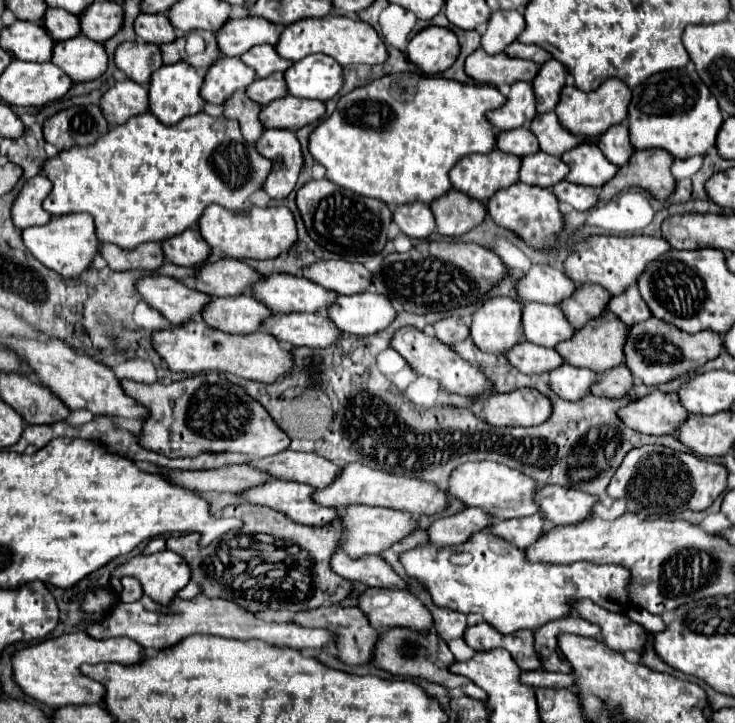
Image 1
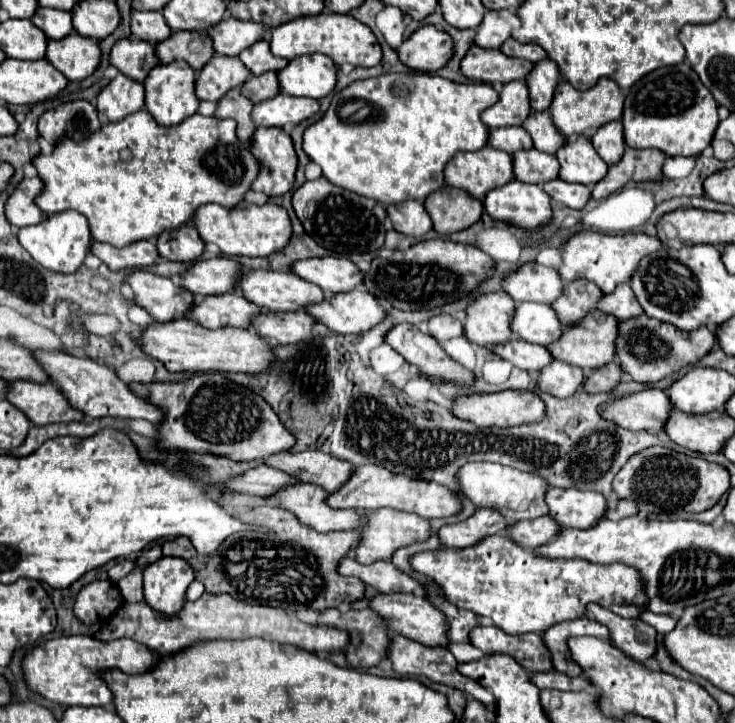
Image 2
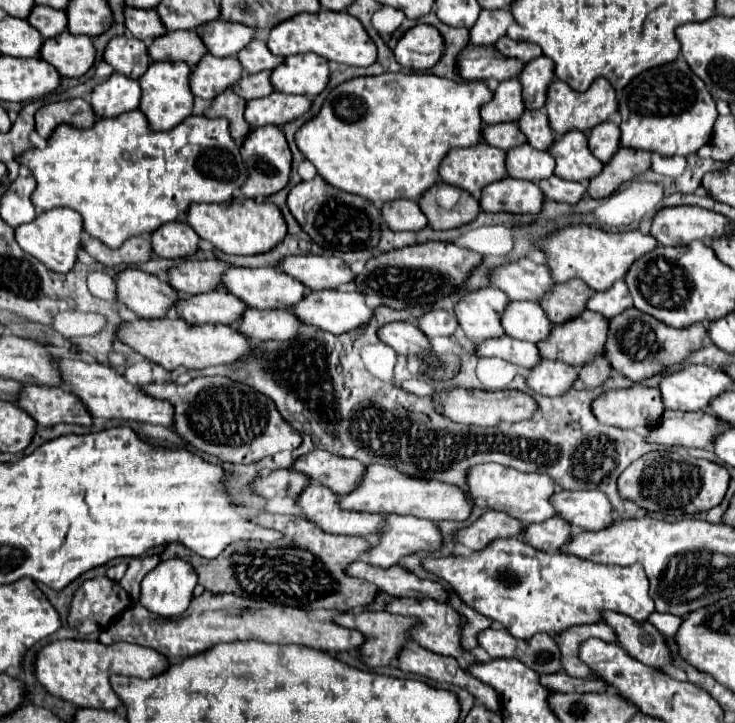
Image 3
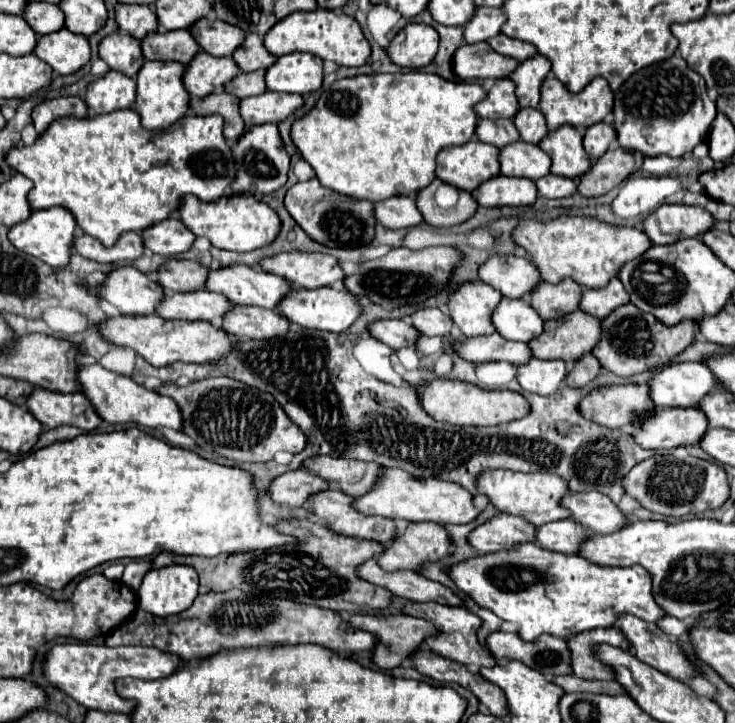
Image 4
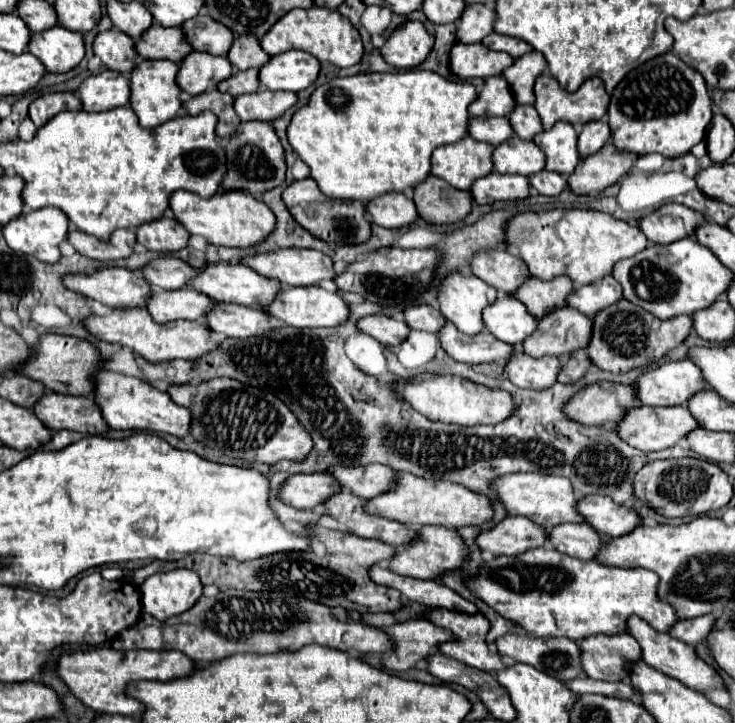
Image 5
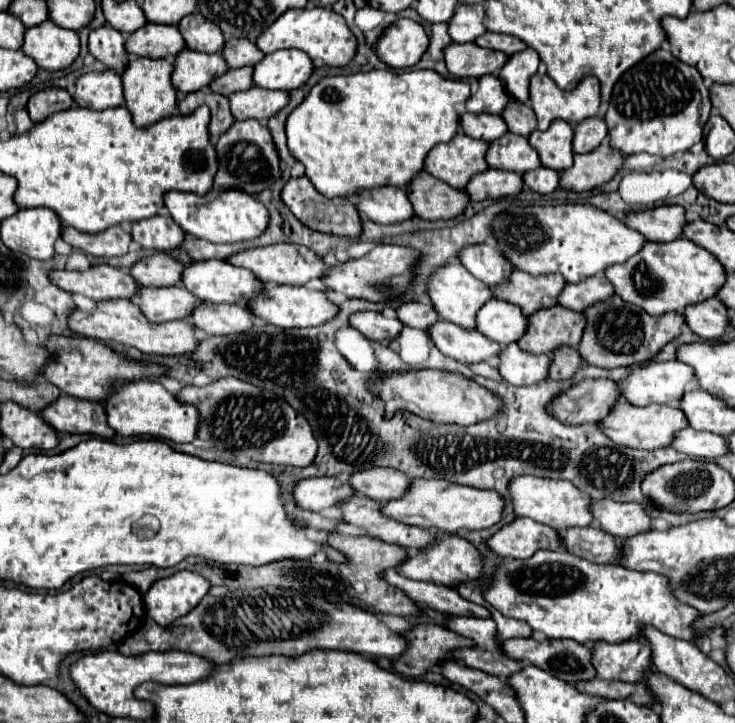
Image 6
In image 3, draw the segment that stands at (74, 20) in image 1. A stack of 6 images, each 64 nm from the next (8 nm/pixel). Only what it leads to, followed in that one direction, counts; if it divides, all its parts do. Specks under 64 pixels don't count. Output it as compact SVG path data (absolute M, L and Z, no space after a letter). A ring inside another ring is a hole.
M36 6L30 16L28 22L40 30L40 34L44 38L54 38L56 34L62 34L68 30L68 16L64 10L54 10L48 6Z

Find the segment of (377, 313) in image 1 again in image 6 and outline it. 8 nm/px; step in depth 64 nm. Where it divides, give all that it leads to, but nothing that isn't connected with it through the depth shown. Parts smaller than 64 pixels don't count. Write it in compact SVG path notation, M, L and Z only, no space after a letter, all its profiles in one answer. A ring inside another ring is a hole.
M268 284L260 292L258 298L254 298L254 304L250 304L250 310L254 316L282 328L310 328L310 326L322 326L338 316L340 306L332 302L326 292L310 290L306 286L274 286Z

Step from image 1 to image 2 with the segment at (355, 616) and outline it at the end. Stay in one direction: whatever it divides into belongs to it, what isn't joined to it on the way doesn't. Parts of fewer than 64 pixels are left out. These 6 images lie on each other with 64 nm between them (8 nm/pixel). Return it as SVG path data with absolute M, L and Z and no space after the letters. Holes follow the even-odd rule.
M338 608L322 610L316 624L332 626L338 630L346 630L350 634L350 642L344 648L346 660L354 668L370 668L376 666L386 656L388 634L386 624L372 610L348 610L342 612Z

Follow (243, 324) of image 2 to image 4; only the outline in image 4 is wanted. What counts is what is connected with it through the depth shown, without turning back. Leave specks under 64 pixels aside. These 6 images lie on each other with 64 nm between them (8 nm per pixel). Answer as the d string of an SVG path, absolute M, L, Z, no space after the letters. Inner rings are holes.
M198 290L190 294L168 294L158 304L158 314L162 318L178 318L178 320L206 320L218 324L230 310L234 302L230 302L224 294Z

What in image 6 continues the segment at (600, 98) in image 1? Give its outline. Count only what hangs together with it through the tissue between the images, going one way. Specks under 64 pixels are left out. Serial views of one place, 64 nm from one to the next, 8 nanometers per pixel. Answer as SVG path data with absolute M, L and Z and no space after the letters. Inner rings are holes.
M538 72L530 80L530 102L532 102L532 108L534 108L536 118L538 118L538 130L548 130L548 126L556 118L562 118L570 126L576 126L586 118L598 116L598 110L600 110L600 82L598 82L596 76L586 76L574 90L566 92L566 90L560 90L550 76Z

